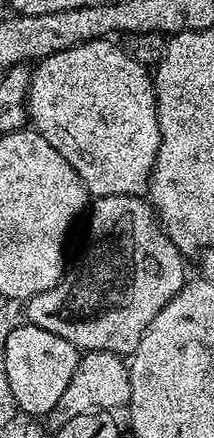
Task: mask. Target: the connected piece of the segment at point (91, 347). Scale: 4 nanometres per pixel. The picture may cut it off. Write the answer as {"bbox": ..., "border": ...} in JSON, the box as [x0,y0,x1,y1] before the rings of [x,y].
{"bbox":[25,195,185,357],"border":[[[138,195],[98,196],[90,204],[86,219],[87,236],[83,243],[87,248],[80,253],[79,260],[72,267],[70,264],[69,270],[57,285],[26,300],[25,319],[34,327],[49,329],[49,333],[65,337],[65,341],[78,347],[80,352],[108,351],[120,357],[130,357],[134,355],[141,337],[145,337],[153,317],[157,317],[157,313],[161,313],[161,309],[165,309],[165,305],[169,305],[171,298],[183,288],[185,257],[163,232],[146,198]]]}

